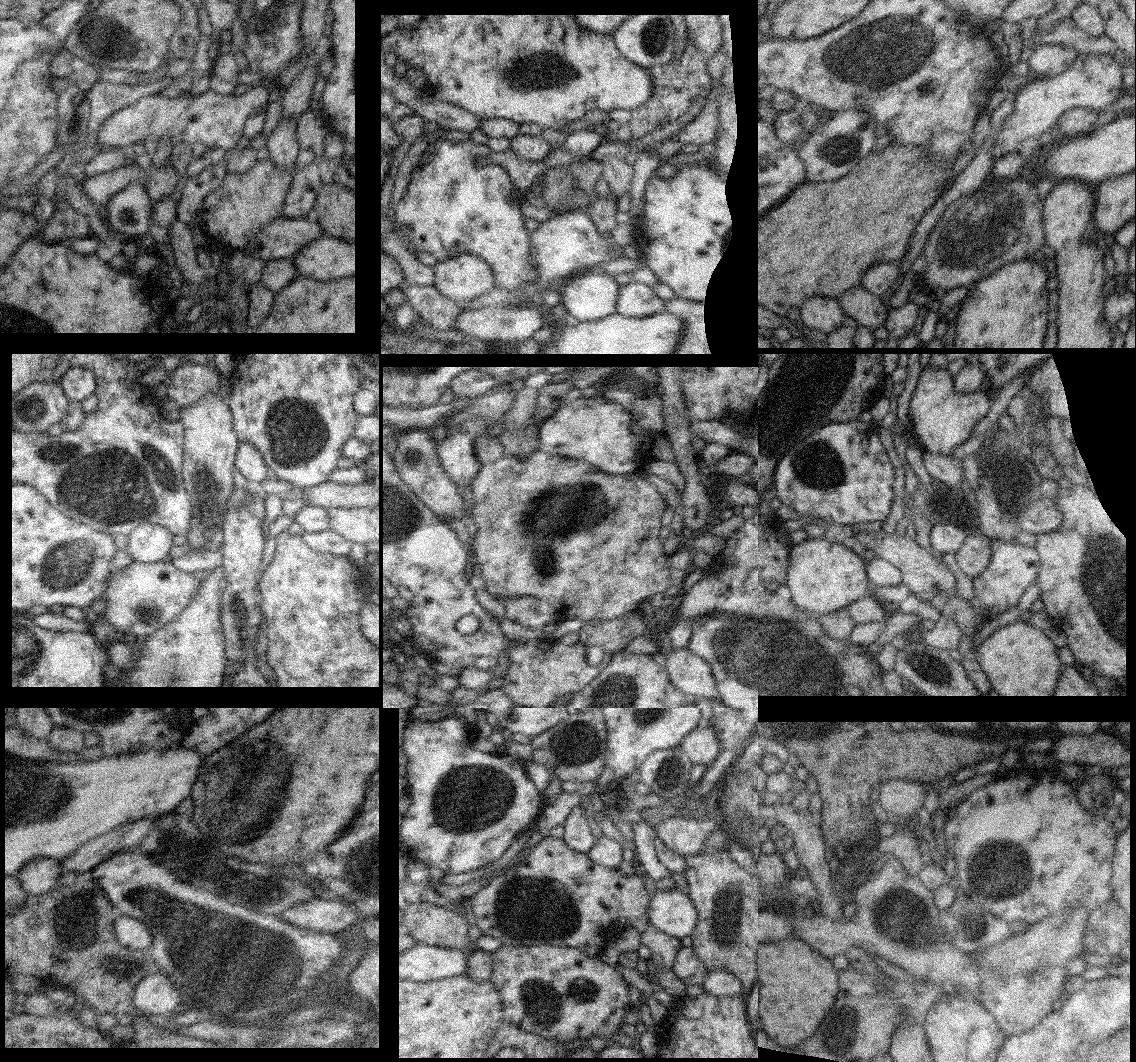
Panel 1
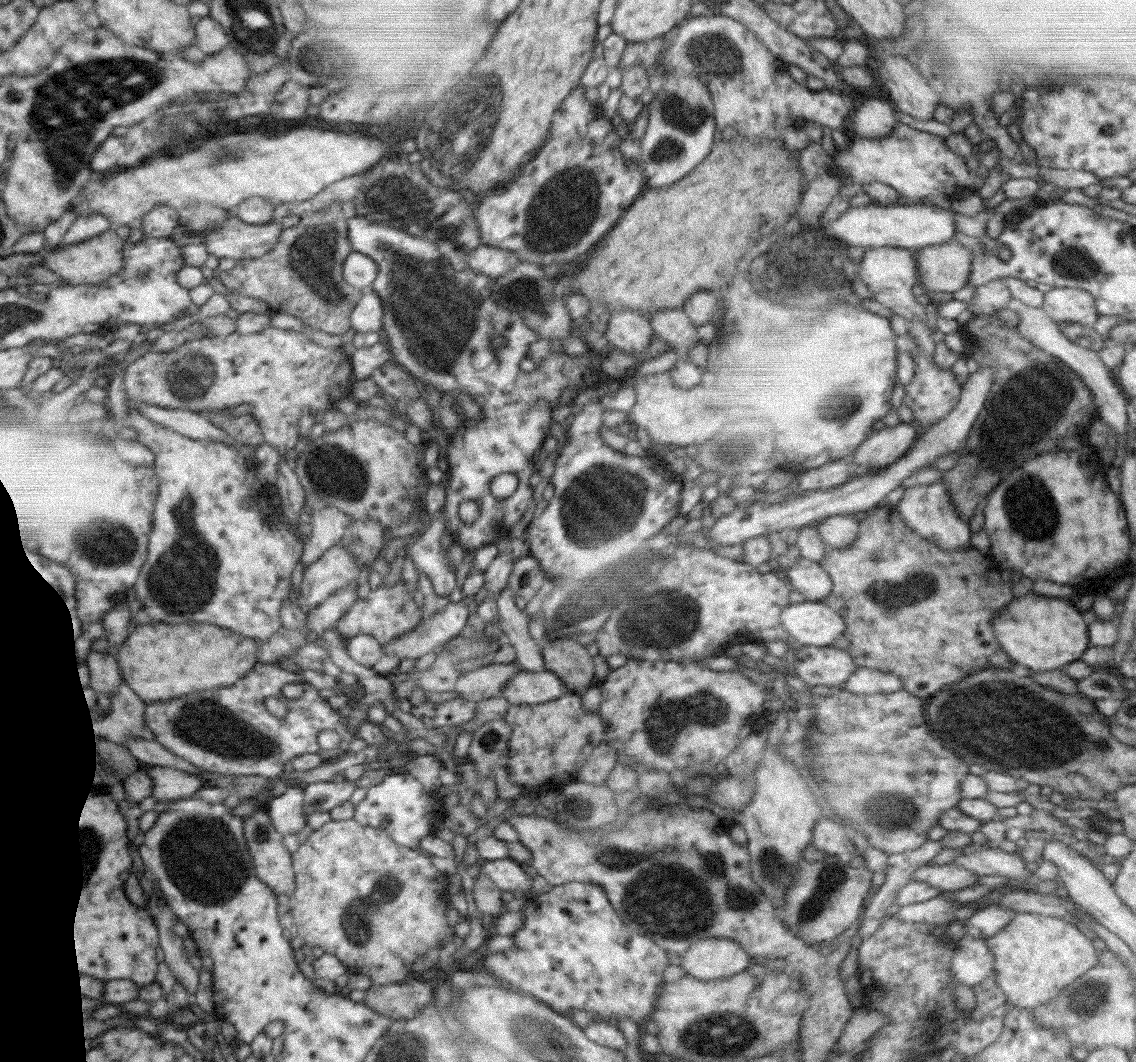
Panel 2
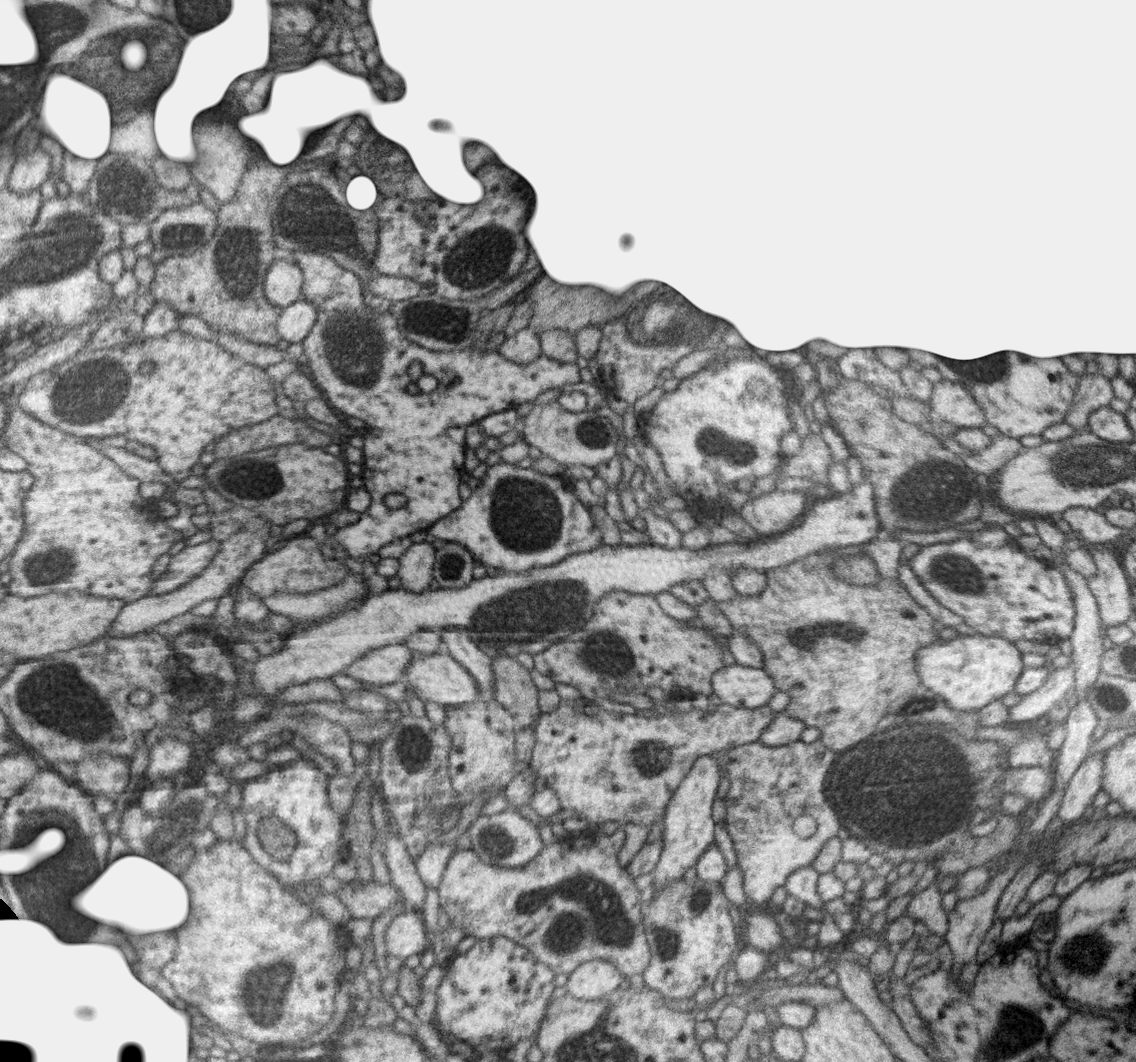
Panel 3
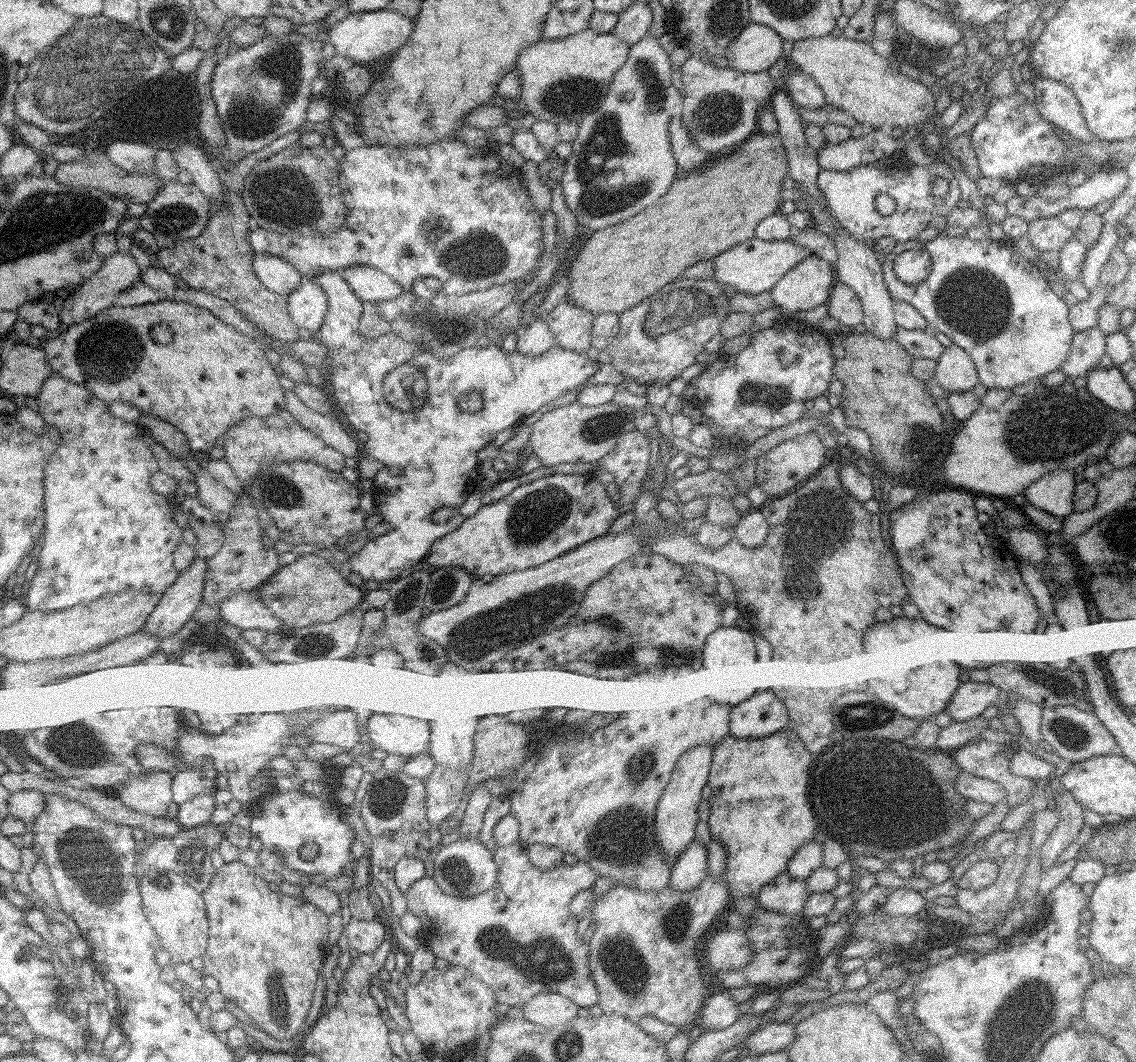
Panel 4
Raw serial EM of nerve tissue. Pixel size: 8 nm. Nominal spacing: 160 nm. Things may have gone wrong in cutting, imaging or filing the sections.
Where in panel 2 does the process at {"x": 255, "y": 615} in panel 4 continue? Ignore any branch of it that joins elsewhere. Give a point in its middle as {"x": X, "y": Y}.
{"x": 431, "y": 635}

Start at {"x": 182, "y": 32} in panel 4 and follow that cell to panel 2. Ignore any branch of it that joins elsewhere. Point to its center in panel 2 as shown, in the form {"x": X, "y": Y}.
{"x": 244, "y": 4}

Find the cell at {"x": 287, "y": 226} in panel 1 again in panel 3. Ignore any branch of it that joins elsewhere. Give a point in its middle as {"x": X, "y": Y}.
{"x": 389, "y": 665}

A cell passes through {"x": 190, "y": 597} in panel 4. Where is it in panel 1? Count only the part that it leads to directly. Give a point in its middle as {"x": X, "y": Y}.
{"x": 219, "y": 121}

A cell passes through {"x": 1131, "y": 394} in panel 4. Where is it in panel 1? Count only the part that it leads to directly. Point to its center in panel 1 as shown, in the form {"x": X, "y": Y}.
{"x": 593, "y": 297}

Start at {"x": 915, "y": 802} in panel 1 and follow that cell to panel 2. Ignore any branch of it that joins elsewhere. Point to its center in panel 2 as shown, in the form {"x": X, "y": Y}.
{"x": 1135, "y": 801}

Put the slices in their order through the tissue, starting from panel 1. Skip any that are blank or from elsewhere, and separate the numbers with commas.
1, 2, 3, 4

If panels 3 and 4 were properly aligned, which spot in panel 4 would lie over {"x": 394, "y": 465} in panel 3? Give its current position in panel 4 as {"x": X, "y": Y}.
{"x": 401, "y": 491}

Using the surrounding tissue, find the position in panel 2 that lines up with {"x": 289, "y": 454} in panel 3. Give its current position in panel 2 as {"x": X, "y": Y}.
{"x": 375, "y": 447}

